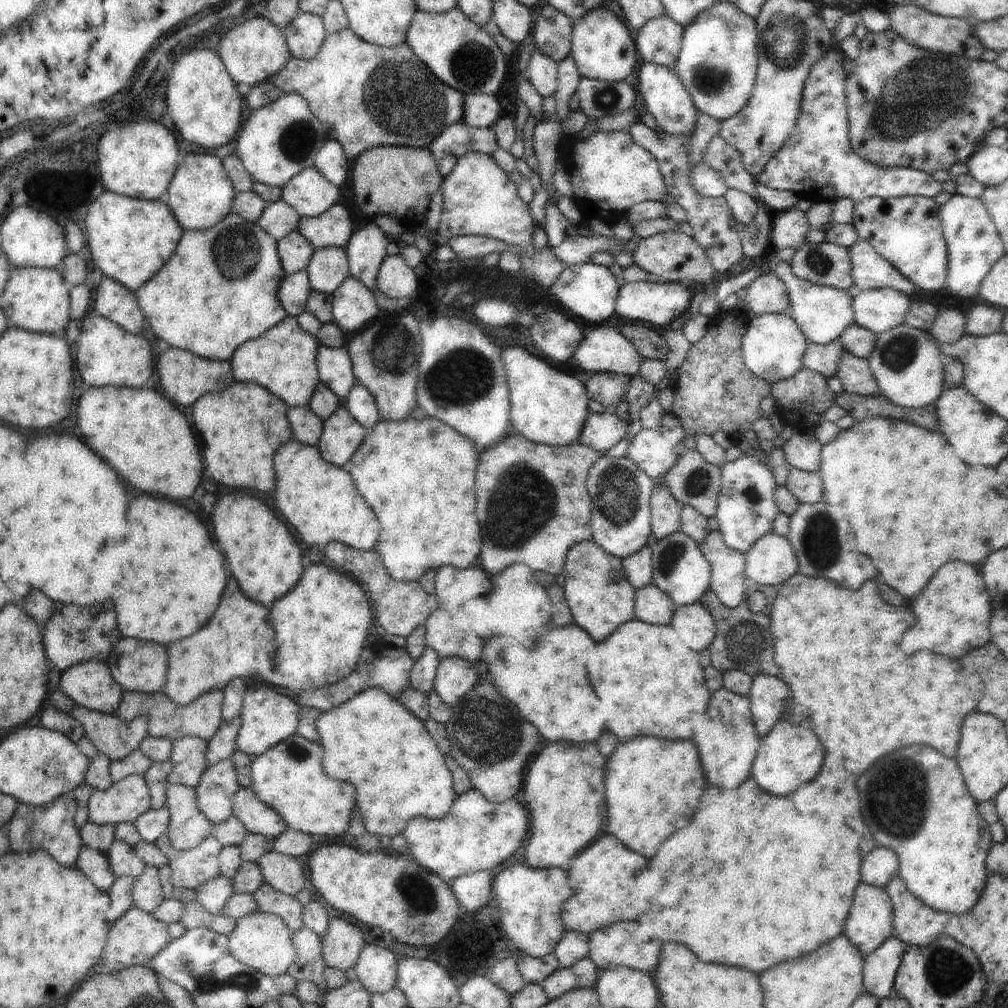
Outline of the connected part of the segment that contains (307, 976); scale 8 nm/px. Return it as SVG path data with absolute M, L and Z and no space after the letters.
M304 926L293 932L293 944L297 947L296 962L287 973L297 981L312 981L322 992L327 993L327 982L323 972L327 965L323 959L322 939L315 932Z

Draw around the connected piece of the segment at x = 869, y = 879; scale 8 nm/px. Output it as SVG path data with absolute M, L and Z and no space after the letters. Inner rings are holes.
M874 847L866 853L861 862L860 880L862 883L885 888L897 875L899 867L895 852L886 847Z

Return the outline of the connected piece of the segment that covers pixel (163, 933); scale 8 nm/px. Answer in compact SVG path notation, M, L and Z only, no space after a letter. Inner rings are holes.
M134 906L110 925L108 942L106 942L106 956L102 956L104 962L102 962L102 966L96 966L96 971L111 973L129 966L148 967L162 948L167 946L170 939L172 937L169 935L169 925L159 921L153 916L153 913Z

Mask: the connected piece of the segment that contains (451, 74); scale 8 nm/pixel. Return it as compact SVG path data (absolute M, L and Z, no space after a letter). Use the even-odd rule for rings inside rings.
M457 6L445 13L429 13L418 9L418 12L413 14L413 20L406 34L405 42L428 68L433 69L434 76L453 89L459 90L464 96L468 93L495 95L500 90L506 78L506 70L508 70L506 58L502 54L503 50L484 26L470 20Z

